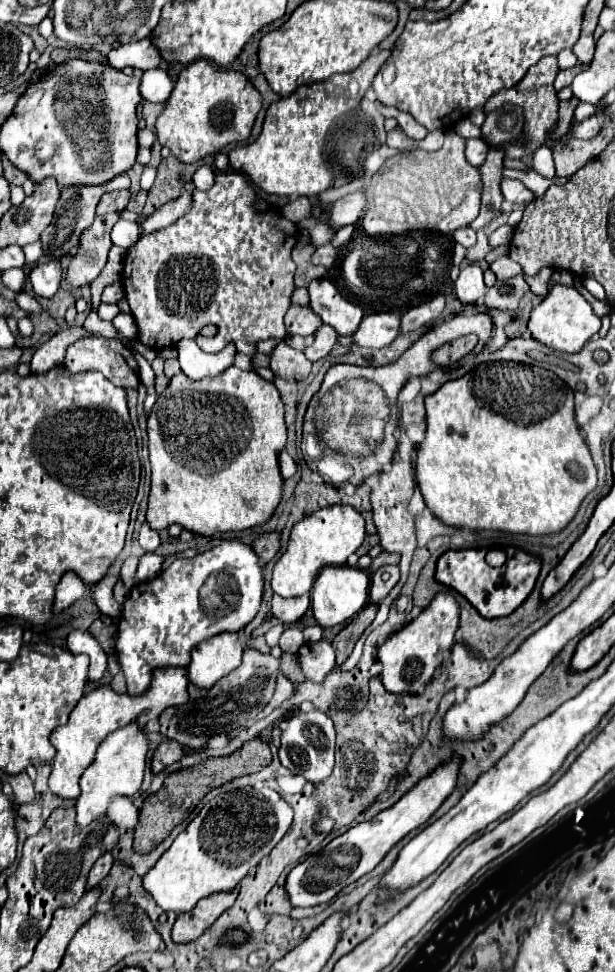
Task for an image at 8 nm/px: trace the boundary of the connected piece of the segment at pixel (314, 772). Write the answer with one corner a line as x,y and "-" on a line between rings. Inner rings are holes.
312,710
308,714
298,712
292,716
282,730
282,746
278,750
280,762
294,774
304,776
308,782
322,782
330,776
334,768
334,752
336,752
336,732
332,720
320,710

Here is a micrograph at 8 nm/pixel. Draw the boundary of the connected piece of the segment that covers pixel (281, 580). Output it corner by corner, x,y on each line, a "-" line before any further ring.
334,504
316,510
308,518
300,520
290,532
286,552
274,564
272,572
274,594
280,594
284,598
308,594
320,570
324,570
326,566
344,566
346,558
362,546
364,536
366,536
366,522
362,514
348,504

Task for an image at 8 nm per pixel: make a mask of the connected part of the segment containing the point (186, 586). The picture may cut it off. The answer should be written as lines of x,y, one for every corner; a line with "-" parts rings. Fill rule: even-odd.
238,540
222,542
192,558
174,560
154,580
136,584
124,602
116,638
128,694
144,694
158,668
188,666
192,648
202,640
242,630
260,610
262,584
262,566
254,550

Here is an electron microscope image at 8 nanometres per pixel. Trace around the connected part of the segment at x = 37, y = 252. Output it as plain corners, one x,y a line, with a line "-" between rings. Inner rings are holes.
34,242
34,244
28,244
28,246
24,246
22,248
24,250
24,256
26,256
26,264
34,264
36,260
40,260
42,258
42,246
40,246
40,242

